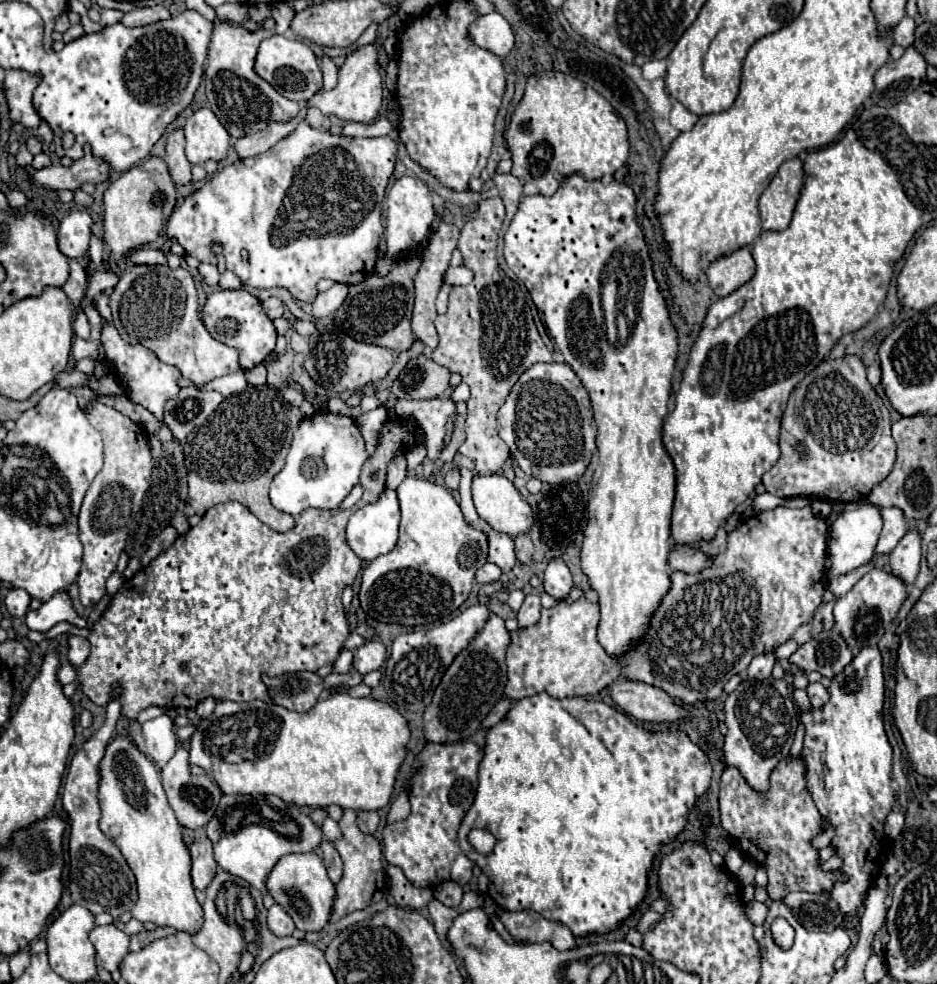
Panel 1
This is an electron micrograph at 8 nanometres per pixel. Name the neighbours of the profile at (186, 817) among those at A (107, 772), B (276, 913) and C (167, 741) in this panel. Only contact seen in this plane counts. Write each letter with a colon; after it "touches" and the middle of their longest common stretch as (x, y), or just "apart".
A: touches (168, 801)
B: apart
C: touches (170, 759)

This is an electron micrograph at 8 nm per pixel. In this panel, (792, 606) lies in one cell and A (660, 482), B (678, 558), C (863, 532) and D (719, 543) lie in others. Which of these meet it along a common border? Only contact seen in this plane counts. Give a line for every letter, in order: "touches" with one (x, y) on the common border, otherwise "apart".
A: touches (642, 633)
B: touches (695, 572)
C: touches (826, 553)
D: touches (724, 549)

